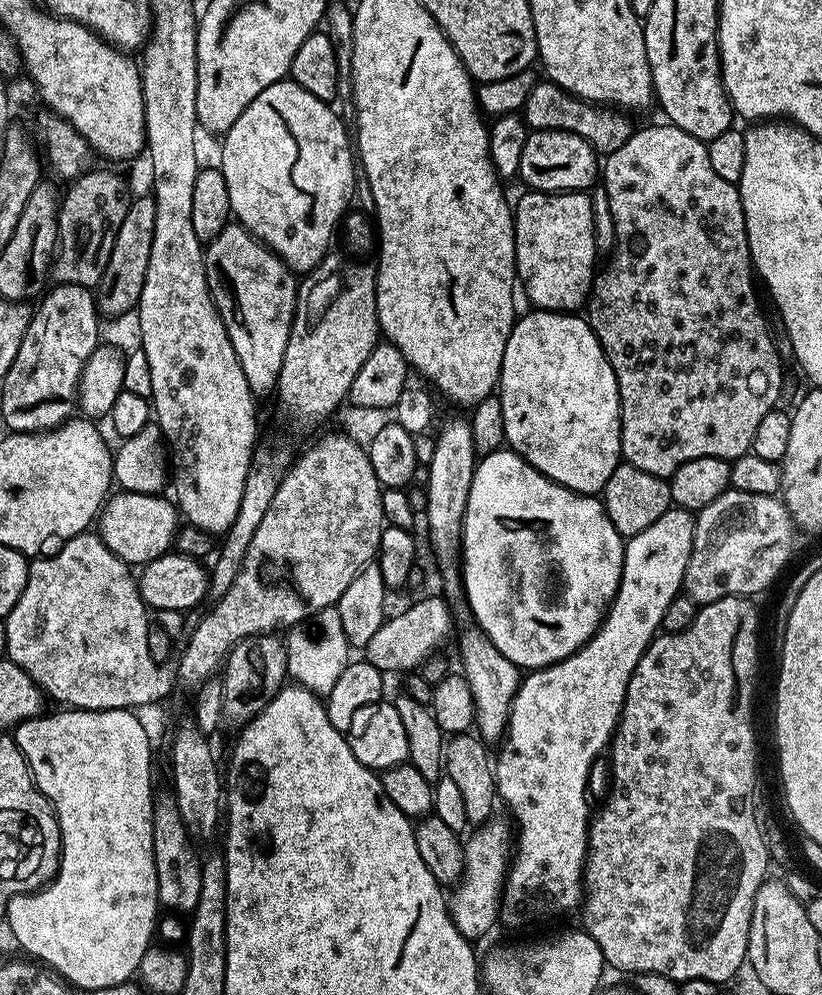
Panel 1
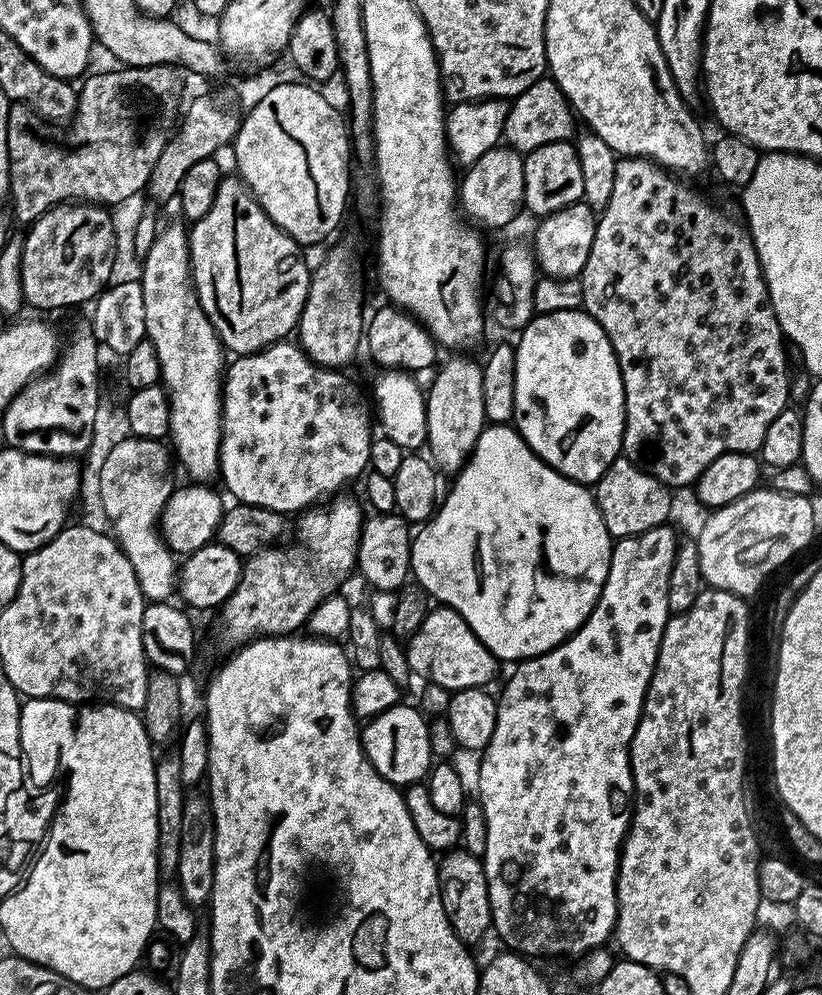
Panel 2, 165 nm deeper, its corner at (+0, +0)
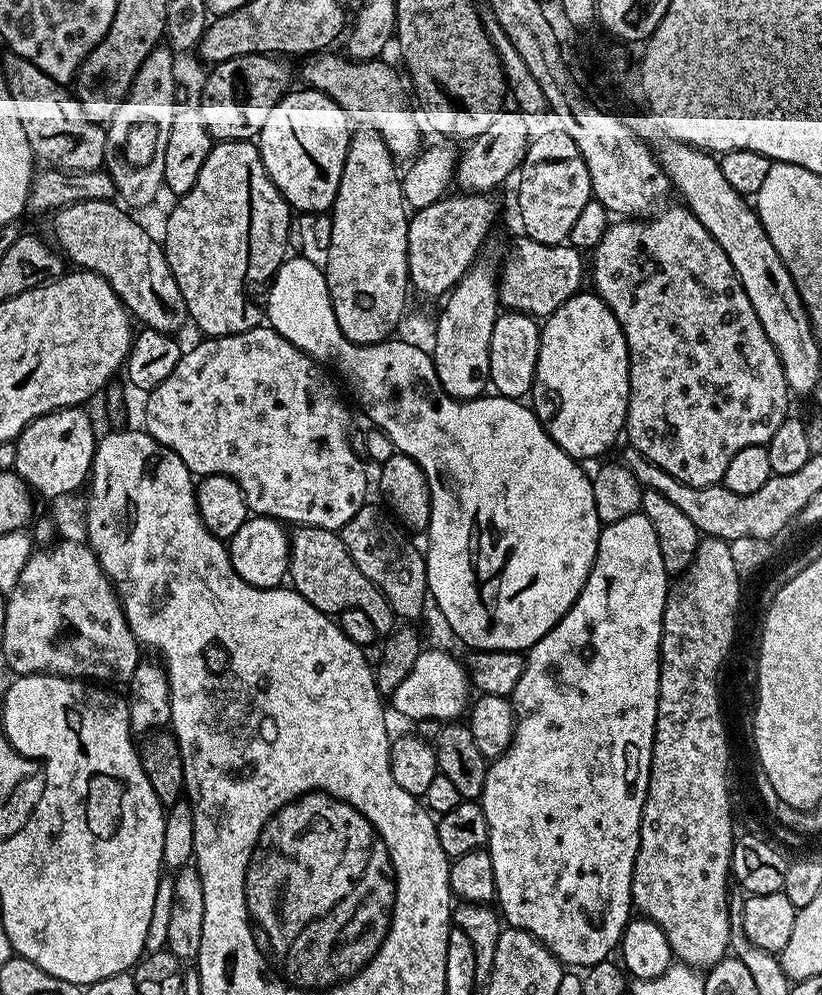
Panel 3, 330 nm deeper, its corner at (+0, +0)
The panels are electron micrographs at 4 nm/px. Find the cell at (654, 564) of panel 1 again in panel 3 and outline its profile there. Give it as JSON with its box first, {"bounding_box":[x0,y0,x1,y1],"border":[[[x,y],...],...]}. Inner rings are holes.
{"bounding_box":[478,511,670,970],"border":[[[638,511],[630,514],[630,518],[618,518],[618,522],[601,527],[596,557],[578,598],[565,616],[538,643],[527,649],[524,673],[522,678],[518,678],[518,686],[514,686],[510,697],[516,715],[516,733],[513,734],[508,749],[497,760],[489,763],[486,786],[482,786],[478,801],[488,823],[486,850],[494,866],[494,900],[503,923],[510,928],[526,930],[531,936],[538,938],[556,955],[561,965],[572,970],[587,970],[598,962],[609,959],[613,955],[611,952],[617,951],[624,928],[634,912],[632,875],[640,849],[640,819],[646,802],[652,765],[652,743],[656,733],[656,711],[660,697],[660,635],[669,587],[670,577],[662,566],[662,550],[658,550],[658,534],[654,534],[650,518]]]}

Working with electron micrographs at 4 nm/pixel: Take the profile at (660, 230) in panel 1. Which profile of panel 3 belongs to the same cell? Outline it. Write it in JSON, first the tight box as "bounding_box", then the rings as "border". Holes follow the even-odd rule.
{"bounding_box":[590,207,790,486],"border":[[[679,207],[668,208],[665,212],[657,211],[651,218],[620,218],[609,223],[606,234],[602,234],[602,242],[598,242],[598,246],[591,253],[590,280],[592,276],[593,282],[596,283],[594,285],[596,295],[603,298],[606,306],[614,314],[614,318],[618,318],[618,326],[622,326],[622,334],[626,338],[628,347],[627,443],[641,452],[654,466],[666,470],[666,474],[674,474],[674,478],[690,486],[710,486],[723,481],[726,466],[730,466],[730,458],[734,458],[738,450],[746,450],[746,446],[768,445],[770,438],[774,438],[774,430],[778,430],[778,426],[782,426],[782,422],[789,415],[790,393],[786,374],[782,370],[782,362],[770,338],[766,338],[766,330],[762,330],[762,322],[758,322],[758,314],[754,314],[754,306],[750,306],[750,298],[746,298],[746,290],[742,290],[742,282],[738,274],[734,274],[734,266],[730,266],[730,258],[726,258],[726,250],[722,250],[722,246],[714,242],[706,226],[698,222],[693,212],[688,211],[687,207]]]}

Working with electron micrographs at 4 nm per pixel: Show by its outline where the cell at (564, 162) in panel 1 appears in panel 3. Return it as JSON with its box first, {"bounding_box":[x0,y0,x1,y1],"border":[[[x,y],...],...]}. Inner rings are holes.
{"bounding_box":[516,126,593,244],"border":[[[558,126],[549,132],[531,137],[528,149],[518,169],[520,181],[516,184],[516,204],[520,207],[520,224],[523,235],[535,242],[563,244],[570,234],[570,226],[582,214],[586,202],[593,199],[590,170],[574,146],[574,138]]]}

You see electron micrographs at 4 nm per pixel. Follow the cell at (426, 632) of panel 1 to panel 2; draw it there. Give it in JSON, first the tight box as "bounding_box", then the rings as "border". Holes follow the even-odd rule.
{"bounding_box":[406,606,496,693],"border":[[[436,606],[418,626],[418,630],[406,640],[408,666],[425,681],[448,688],[450,693],[463,688],[484,688],[496,676],[496,655],[470,630],[470,626],[453,608]]]}

